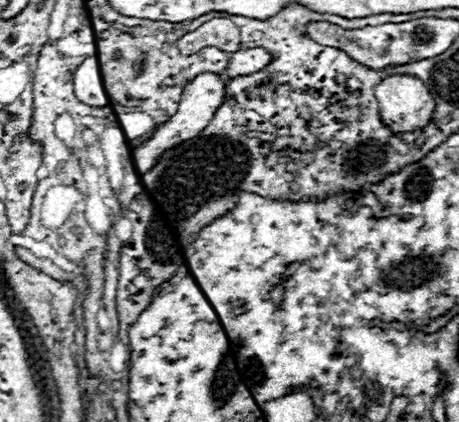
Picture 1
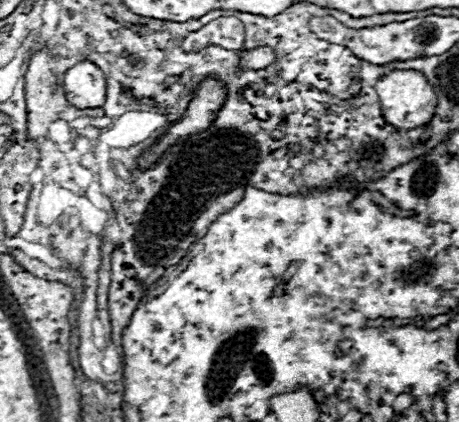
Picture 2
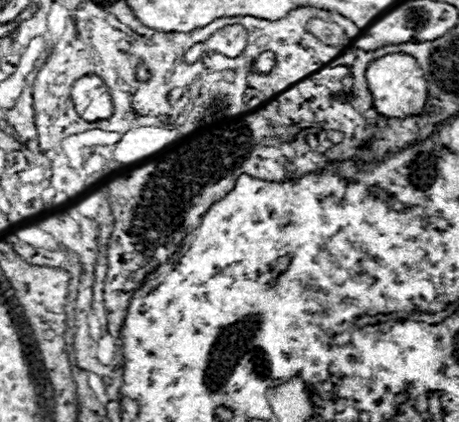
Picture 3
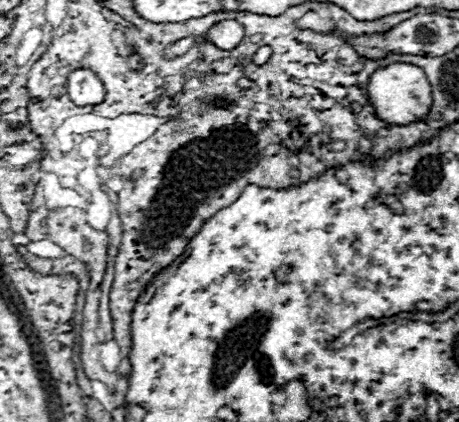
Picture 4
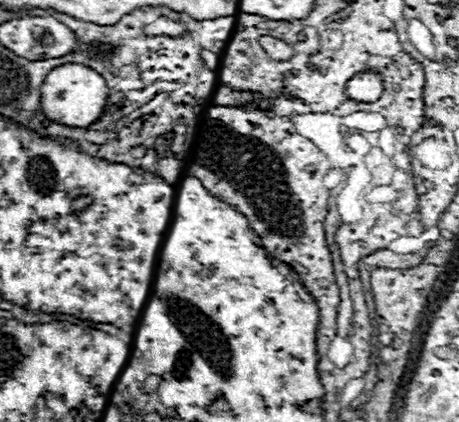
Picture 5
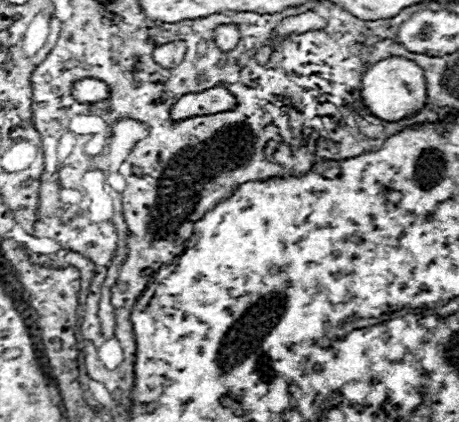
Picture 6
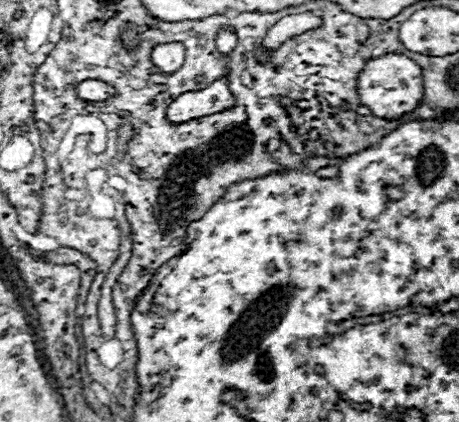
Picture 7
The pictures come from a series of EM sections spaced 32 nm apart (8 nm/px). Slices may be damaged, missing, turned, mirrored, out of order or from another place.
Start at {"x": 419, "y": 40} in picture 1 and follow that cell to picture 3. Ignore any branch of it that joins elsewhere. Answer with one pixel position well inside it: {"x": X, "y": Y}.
{"x": 414, "y": 21}

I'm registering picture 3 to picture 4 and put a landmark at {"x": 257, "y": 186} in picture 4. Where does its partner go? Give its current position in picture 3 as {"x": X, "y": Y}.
{"x": 250, "y": 175}

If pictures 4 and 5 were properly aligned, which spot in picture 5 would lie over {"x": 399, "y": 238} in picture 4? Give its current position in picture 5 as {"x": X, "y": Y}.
{"x": 73, "y": 243}

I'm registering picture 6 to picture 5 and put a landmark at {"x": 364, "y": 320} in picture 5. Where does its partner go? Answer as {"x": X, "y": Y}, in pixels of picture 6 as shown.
{"x": 87, "y": 322}

